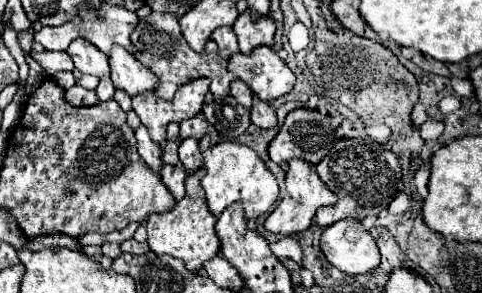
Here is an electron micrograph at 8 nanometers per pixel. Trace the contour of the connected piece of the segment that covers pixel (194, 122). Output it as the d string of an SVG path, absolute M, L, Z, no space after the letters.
M197 114L195 118L189 118L181 124L181 138L195 138L195 140L201 140L205 134L213 132L213 128L209 126L209 122L205 120L203 114Z

